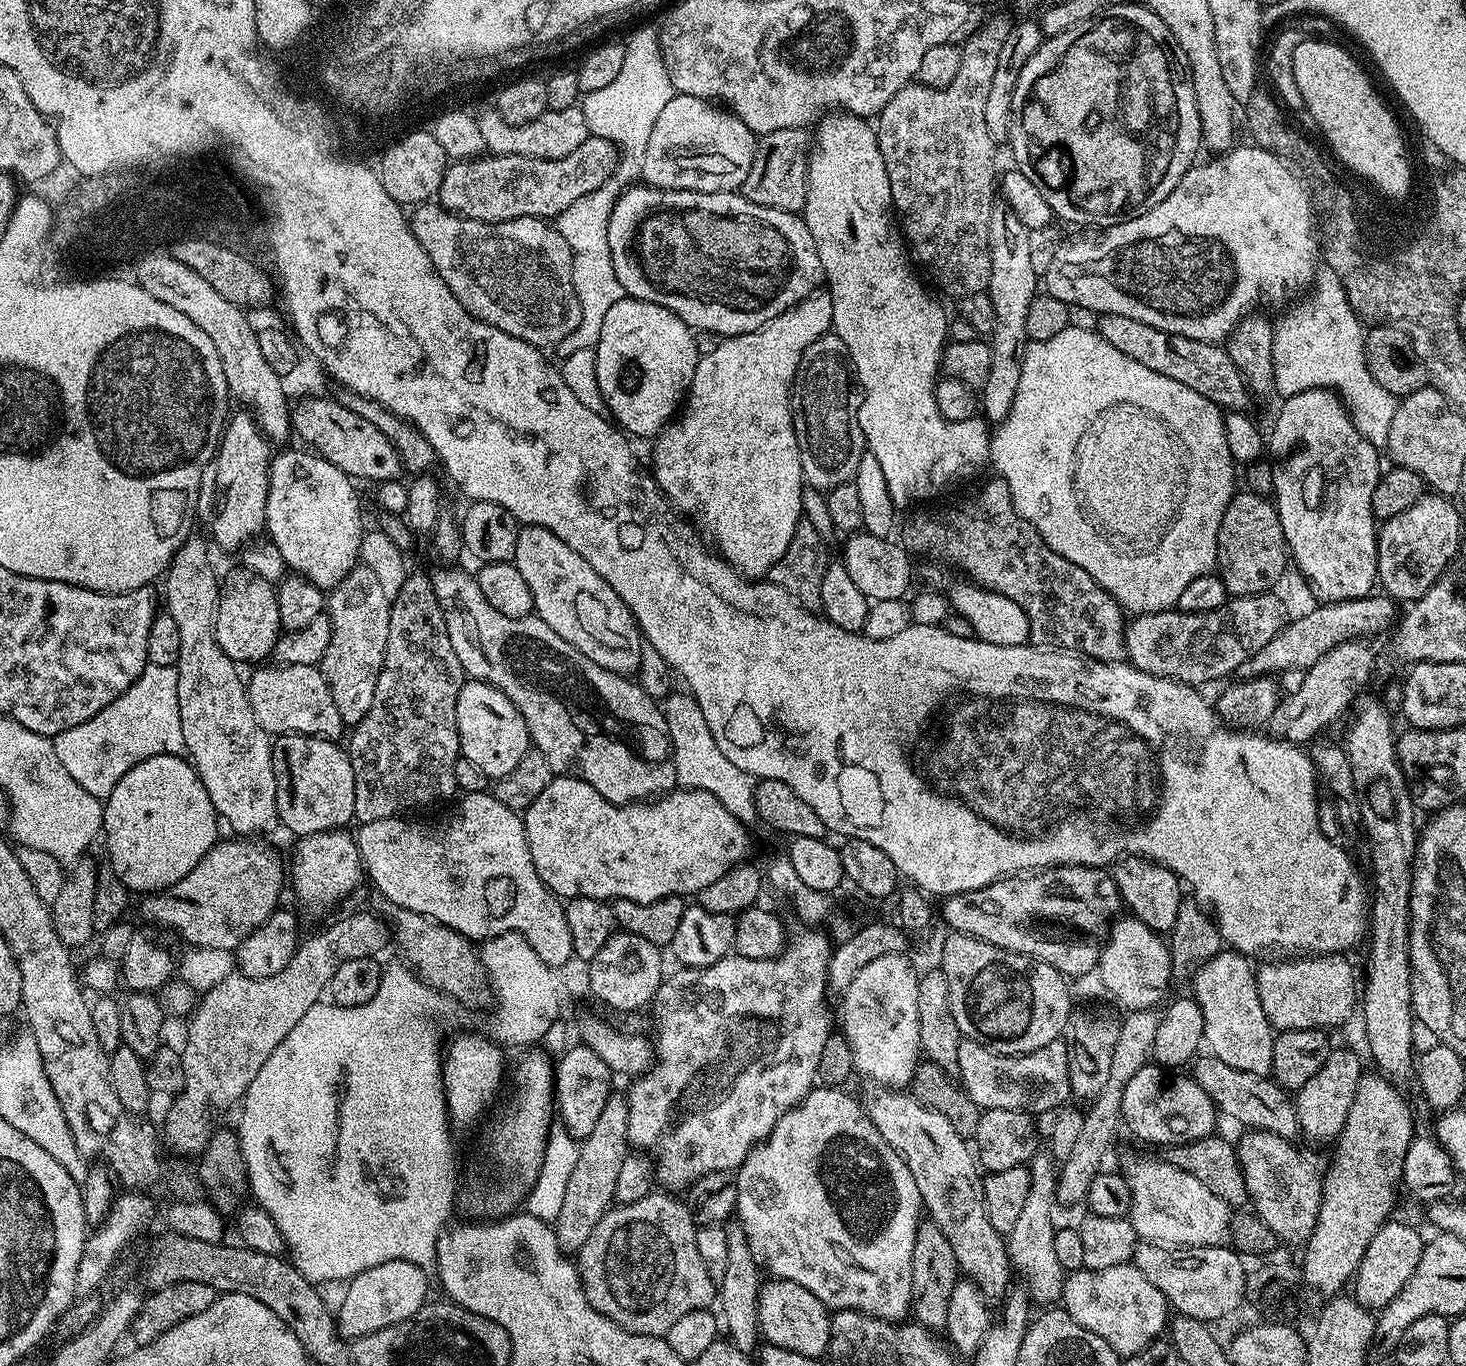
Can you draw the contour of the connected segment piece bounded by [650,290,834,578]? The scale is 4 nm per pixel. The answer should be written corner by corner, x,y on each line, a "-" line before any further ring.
817,290
802,302
795,304
793,308
787,308
782,314
778,314
778,318
770,318
770,322
766,322
758,330
723,337
719,346
711,354
701,356
699,362
696,363
694,378
688,387
688,395
683,401
682,411
664,427
664,431
659,436
655,437
653,444
656,445
652,448
650,471
652,477
656,479
656,485
668,497
669,505
690,518
691,523
711,541
715,551
745,578
767,577
769,570
778,562
778,558
786,552
786,546
790,544
790,538
794,536
794,530
802,523
803,516
800,515
804,512
806,481
800,461
798,438
792,421
792,383
798,366
802,362
802,354
806,346
810,346
810,342
814,342
819,336
829,335
833,314
832,293
827,290

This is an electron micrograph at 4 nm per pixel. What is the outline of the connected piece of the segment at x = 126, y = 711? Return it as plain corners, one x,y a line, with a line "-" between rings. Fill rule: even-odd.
148,664
123,694
110,706
106,706
97,714
90,717
73,728
62,730
52,740
54,750
70,773
70,778
95,796
106,798
118,786
118,782
135,764
142,762
151,756
165,754
180,754
185,751
184,739
182,738
182,722
178,714
178,674
173,666
158,666

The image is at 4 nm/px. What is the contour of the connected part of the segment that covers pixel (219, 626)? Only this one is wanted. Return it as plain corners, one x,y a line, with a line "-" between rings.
247,570
239,571
230,573
228,577
225,575
222,580
220,605
216,611
216,641
231,660
237,662
260,660
256,662
264,662
271,657
272,647
276,644
276,639
282,634
280,619
278,618
276,588
273,581
262,578
258,574

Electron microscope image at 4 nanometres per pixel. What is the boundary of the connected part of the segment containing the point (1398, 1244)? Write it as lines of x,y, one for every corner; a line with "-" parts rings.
1396,1218
1389,1219
1374,1234
1370,1246
1366,1246
1366,1254
1362,1254
1362,1262
1354,1277
1356,1292
1354,1299
1369,1310
1385,1308
1393,1298
1410,1282
1410,1274
1418,1267
1418,1258
1422,1258
1422,1250
1426,1243
1425,1237
1420,1237
1408,1224
1399,1224

